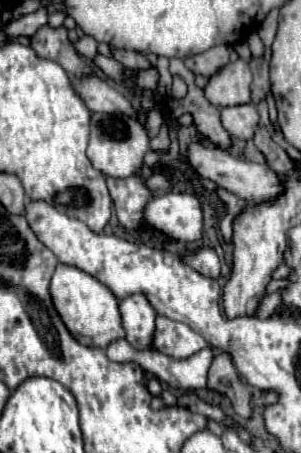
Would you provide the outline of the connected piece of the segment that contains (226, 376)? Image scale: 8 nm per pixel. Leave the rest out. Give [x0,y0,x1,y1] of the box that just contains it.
[208,354,252,416]

